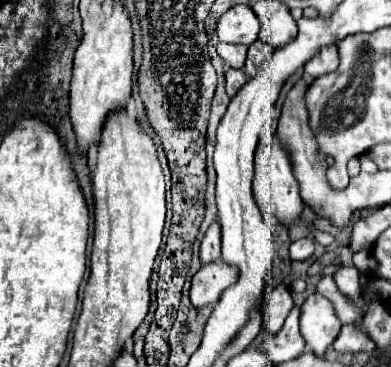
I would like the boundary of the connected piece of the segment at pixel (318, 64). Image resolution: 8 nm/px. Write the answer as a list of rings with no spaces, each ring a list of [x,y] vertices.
[[[324,45],[320,51],[304,65],[304,73],[308,77],[320,77],[332,73],[338,67],[338,49],[334,45]]]

